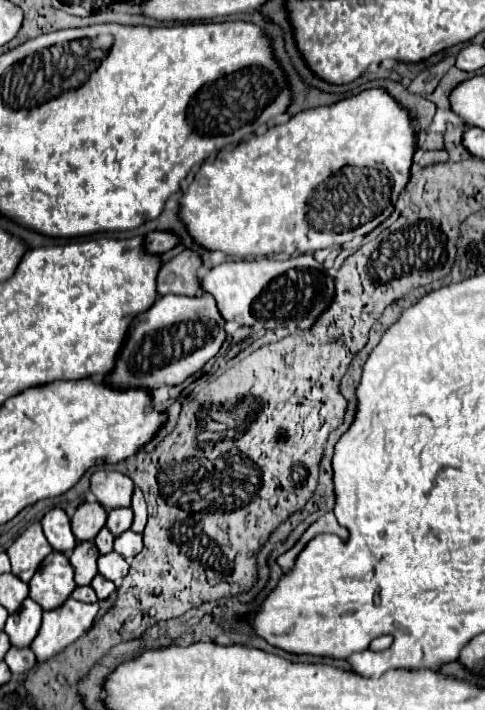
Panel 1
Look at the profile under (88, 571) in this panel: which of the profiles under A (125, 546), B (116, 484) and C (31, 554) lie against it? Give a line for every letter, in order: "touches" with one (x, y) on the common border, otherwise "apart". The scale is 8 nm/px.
A: apart
B: apart
C: apart

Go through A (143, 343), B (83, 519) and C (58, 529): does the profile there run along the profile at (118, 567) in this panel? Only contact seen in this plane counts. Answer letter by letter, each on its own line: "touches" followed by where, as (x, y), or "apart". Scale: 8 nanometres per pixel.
A: apart
B: apart
C: apart

